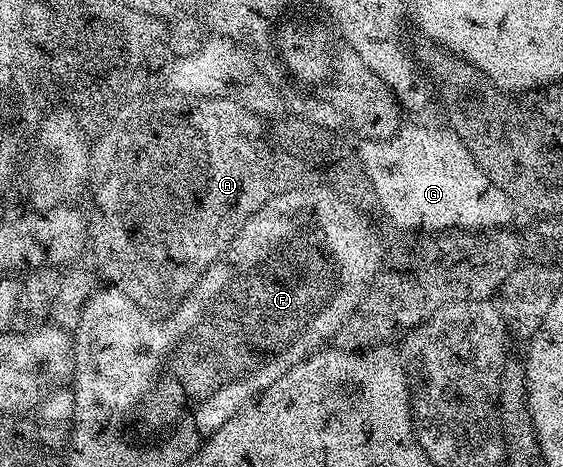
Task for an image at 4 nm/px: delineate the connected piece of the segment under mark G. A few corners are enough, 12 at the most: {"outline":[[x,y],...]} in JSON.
{"outline":[[451,128],[358,152],[375,204],[440,231],[511,226]]}

